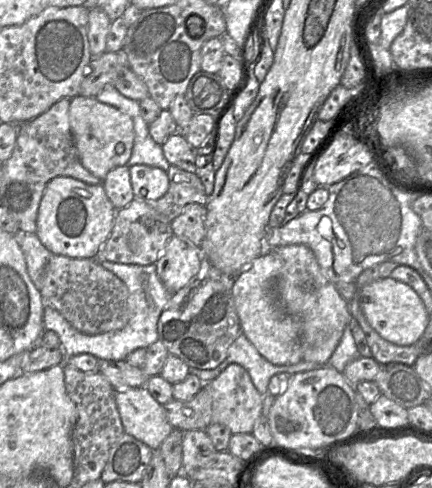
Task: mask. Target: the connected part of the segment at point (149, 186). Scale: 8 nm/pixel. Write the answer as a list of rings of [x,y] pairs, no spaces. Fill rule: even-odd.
[[[136,164],[130,168],[134,199],[156,202],[169,189],[168,174],[161,168]]]

